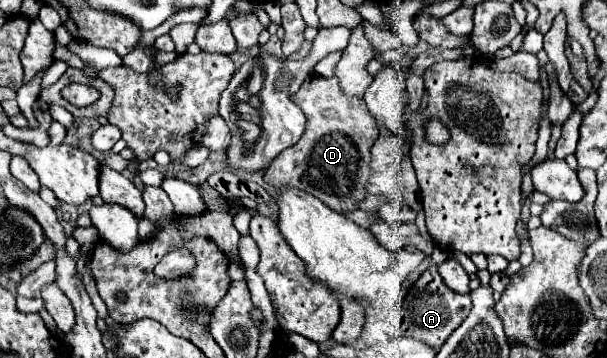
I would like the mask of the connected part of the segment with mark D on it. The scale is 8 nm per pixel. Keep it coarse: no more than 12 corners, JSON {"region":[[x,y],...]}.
{"region":[[336,77],[292,95],[300,141],[264,173],[334,211],[366,197],[378,129]]}

